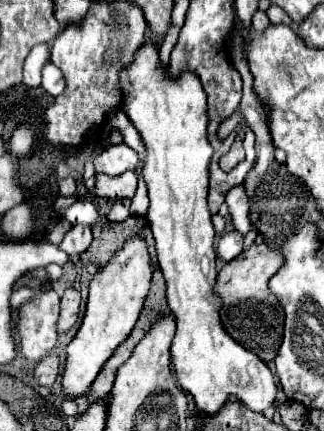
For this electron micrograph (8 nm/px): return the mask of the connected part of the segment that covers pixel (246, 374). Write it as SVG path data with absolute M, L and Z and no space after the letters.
M146 43L138 49L134 63L120 73L120 83L124 91L122 111L130 117L138 133L146 143L146 165L144 177L148 183L148 227L152 229L156 241L158 267L166 279L166 295L168 307L176 315L176 333L170 347L170 361L174 365L178 383L186 393L190 393L196 401L196 407L204 413L218 411L230 395L236 395L246 407L256 413L262 413L268 405L276 401L276 383L272 371L266 363L236 343L220 323L220 297L214 291L216 285L216 251L214 251L214 227L210 219L210 211L206 205L208 195L208 163L212 157L212 147L206 139L206 93L202 83L192 71L180 75L180 79L172 79L168 69L158 67L158 51L152 43Z

